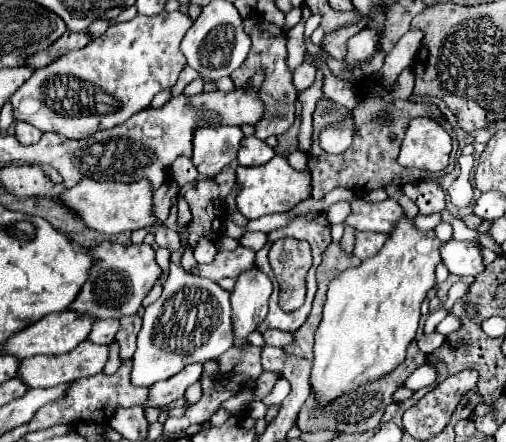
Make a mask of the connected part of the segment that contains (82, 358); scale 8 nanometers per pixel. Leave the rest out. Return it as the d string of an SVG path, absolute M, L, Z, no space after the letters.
M82 341L78 347L74 347L70 353L64 353L64 355L42 355L42 357L20 361L16 377L28 387L56 387L62 383L72 383L76 379L102 373L106 359L108 359L106 345L94 347L94 343L90 343L90 341Z

